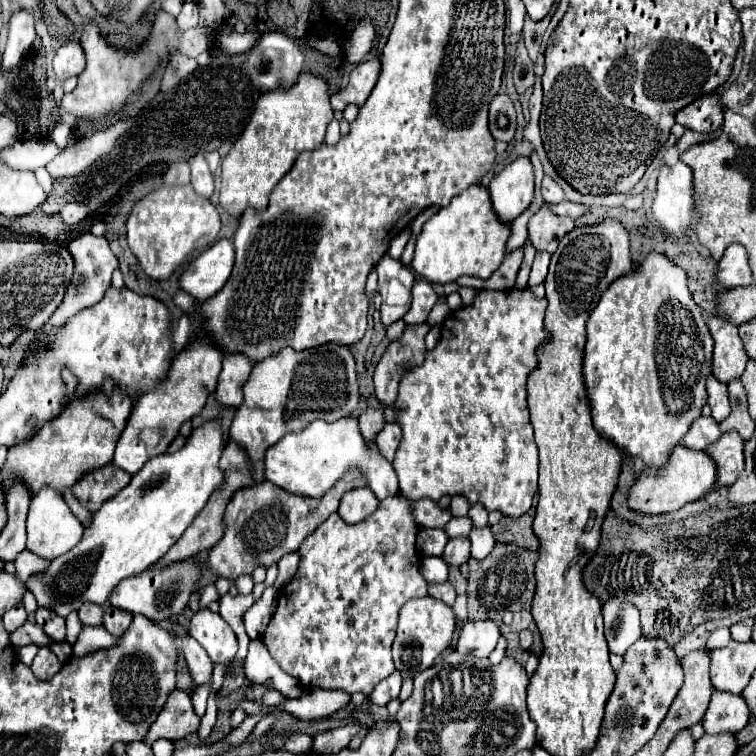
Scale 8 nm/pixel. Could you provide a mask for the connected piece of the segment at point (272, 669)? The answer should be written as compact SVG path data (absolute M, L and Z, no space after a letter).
M260 639L250 641L248 657L244 661L244 677L248 683L258 683L258 685L268 683L268 687L282 693L284 697L302 695L300 683L292 679L288 673L284 673L280 665L276 665L276 661L272 661L272 655L268 653L268 649L262 645Z

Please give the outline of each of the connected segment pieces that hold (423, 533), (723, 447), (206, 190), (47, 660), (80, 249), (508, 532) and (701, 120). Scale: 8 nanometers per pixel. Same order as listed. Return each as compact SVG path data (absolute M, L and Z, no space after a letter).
M420 527L420 535L416 535L416 547L422 555L442 555L444 545L448 543L448 537L444 529L424 529Z
M726 433L716 443L708 445L706 453L716 463L716 485L732 485L744 469L744 441L738 433Z
M196 153L194 157L188 159L190 163L190 175L192 175L192 187L196 191L196 195L200 197L210 197L214 191L214 179L212 173L208 169L208 163L204 159L202 153Z
M40 647L40 651L38 651L38 655L34 657L30 669L32 669L32 673L34 673L38 679L50 681L50 679L56 675L56 671L62 669L62 663L58 661L58 657L56 657L48 647Z
M84 233L68 243L68 251L72 253L72 259L76 261L76 273L72 275L72 285L68 285L68 293L64 295L62 305L56 309L56 313L52 313L52 317L44 323L44 327L38 333L52 333L52 329L64 325L64 321L68 321L70 317L74 317L82 309L96 305L104 297L106 289L110 287L112 273L118 267L118 259L112 253L106 237L96 237L92 233Z
M534 507L518 519L502 517L500 523L492 525L490 529L498 543L514 543L524 549L538 549L538 541L532 531L532 521L534 521Z
M704 95L676 113L676 123L698 133L712 133L722 125L722 121L724 105L716 95Z

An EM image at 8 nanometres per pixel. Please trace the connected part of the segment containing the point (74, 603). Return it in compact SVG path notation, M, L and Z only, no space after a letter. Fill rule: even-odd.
M210 421L196 429L178 453L164 453L148 461L118 495L104 501L102 509L92 513L90 523L84 525L80 545L28 577L28 591L36 597L38 607L52 609L60 617L68 617L68 613L86 601L106 607L112 589L122 579L142 573L156 559L164 557L204 509L224 479L224 473L218 469L222 451L222 431L216 421Z

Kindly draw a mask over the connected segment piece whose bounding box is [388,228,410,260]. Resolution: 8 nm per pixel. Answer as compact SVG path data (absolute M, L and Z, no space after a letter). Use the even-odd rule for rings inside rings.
M403 229L400 231L401 233L396 235L394 239L392 239L390 243L390 247L388 249L388 254L394 258L399 259L400 255L403 253L403 249L405 247L405 244L407 243L407 233L410 233L410 229Z

